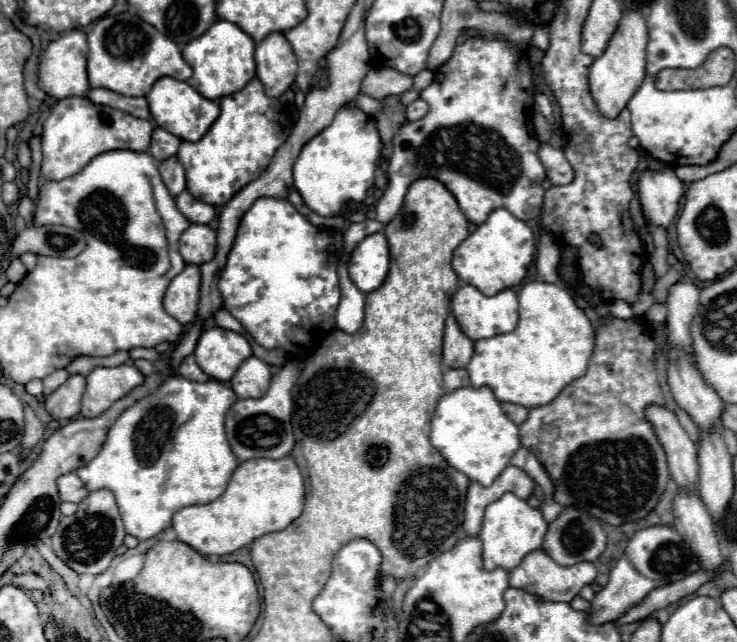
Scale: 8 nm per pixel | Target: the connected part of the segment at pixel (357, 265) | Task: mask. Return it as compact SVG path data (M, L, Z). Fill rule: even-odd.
M381 231L369 235L355 247L347 261L347 271L357 289L365 295L383 283L389 271L389 245Z

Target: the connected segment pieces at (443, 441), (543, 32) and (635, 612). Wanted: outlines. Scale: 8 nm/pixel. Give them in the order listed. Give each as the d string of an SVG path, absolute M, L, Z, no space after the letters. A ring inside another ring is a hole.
M463 387L443 395L431 421L431 443L451 467L483 487L489 487L499 477L503 467L509 465L513 453L521 447L519 427L507 419L501 403L489 387Z
M549 25L535 27L535 33L533 33L533 41L531 43L535 47L539 47L539 49L547 49L547 45L549 45Z
M695 571L693 575L687 575L685 579L681 581L675 581L675 583L669 583L665 587L659 587L659 589L653 589L641 603L637 603L635 607L631 607L625 615L621 615L615 625L627 625L627 623L637 623L637 621L643 621L647 619L653 611L659 611L691 593L695 593L705 581L711 579L711 573L707 571Z

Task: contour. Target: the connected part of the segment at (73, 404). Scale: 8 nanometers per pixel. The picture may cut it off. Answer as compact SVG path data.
M81 375L69 377L57 391L53 391L49 397L45 397L47 413L57 421L77 417L83 391L85 391L85 377L81 377Z

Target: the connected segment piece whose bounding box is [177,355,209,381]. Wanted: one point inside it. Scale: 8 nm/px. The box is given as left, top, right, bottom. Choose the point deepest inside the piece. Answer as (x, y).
(189, 369)

